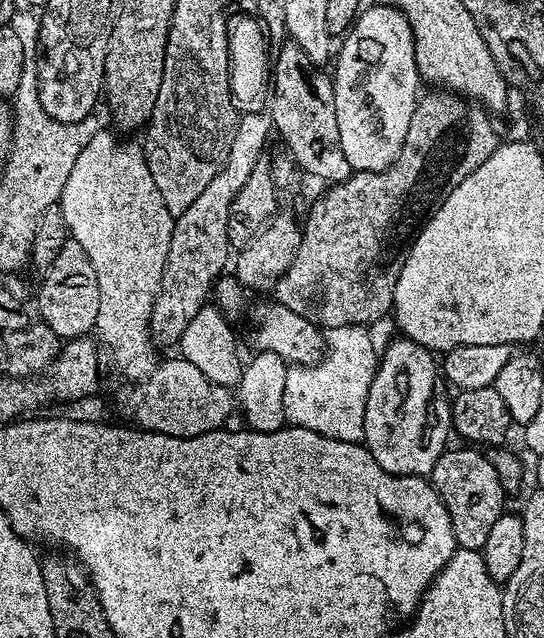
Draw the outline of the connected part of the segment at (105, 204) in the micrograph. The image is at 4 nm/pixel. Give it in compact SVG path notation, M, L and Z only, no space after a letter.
M101 130L94 134L94 138L90 138L82 154L78 154L70 170L70 178L66 178L66 186L58 203L71 239L76 240L82 250L86 250L86 255L94 266L94 274L98 274L100 305L95 335L104 348L108 347L108 352L112 355L117 370L125 376L125 381L135 382L148 377L158 366L155 352L157 349L154 347L152 333L149 332L149 324L156 296L160 292L174 217L170 210L166 210L166 202L162 202L158 186L154 186L154 178L150 174L143 147L139 143L123 144L119 140L121 137L115 131L112 132Z

